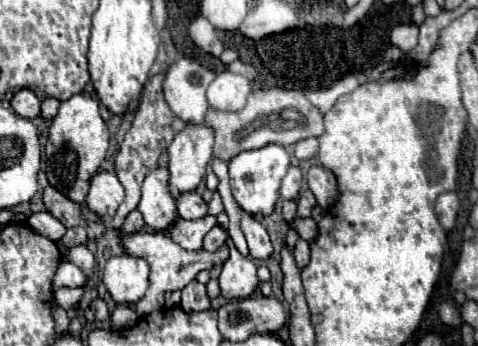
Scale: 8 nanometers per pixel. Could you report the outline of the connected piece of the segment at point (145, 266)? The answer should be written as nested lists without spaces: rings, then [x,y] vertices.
[[[111,257],[103,271],[103,283],[115,303],[137,303],[149,287],[149,263],[141,257]]]

